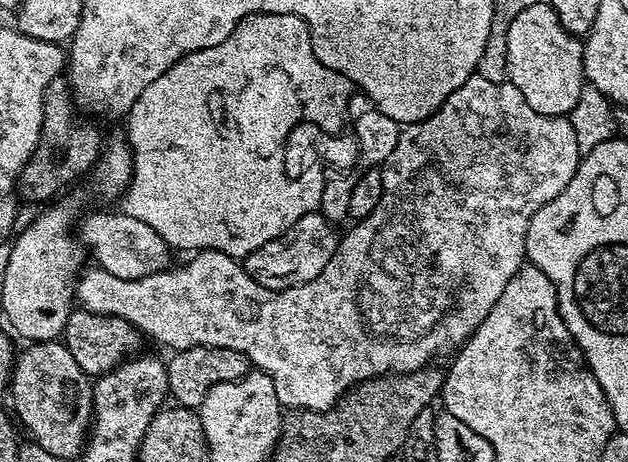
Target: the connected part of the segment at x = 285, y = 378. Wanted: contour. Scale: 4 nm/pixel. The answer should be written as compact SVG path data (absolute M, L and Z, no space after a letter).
M472 75L460 86L460 90L451 92L447 100L426 120L415 124L405 125L399 131L396 150L386 159L382 168L382 193L380 202L376 202L376 210L368 214L363 220L357 221L338 241L336 254L332 254L332 262L312 278L312 282L296 284L293 288L286 288L282 292L273 292L260 282L256 282L246 272L245 267L235 257L223 252L199 251L187 264L171 266L164 272L148 274L144 278L116 278L116 274L108 274L108 270L97 266L90 266L79 275L76 285L76 300L81 307L96 315L115 316L124 319L134 328L138 329L143 337L151 336L162 344L167 344L170 350L181 350L183 348L227 348L236 350L250 359L251 365L259 372L267 372L276 386L276 398L281 402L283 409L297 410L300 412L326 412L333 408L345 397L350 389L365 380L377 380L380 376L391 374L405 374L408 372L419 372L427 367L437 356L449 357L457 353L458 349L470 339L471 334L488 318L492 306L504 294L504 286L512 282L512 278L526 260L526 235L528 226L540 210L556 194L572 182L572 178L578 169L580 153L577 146L576 133L569 119L564 116L551 116L536 114L528 102L524 102L524 94L516 90L516 86L510 83L488 82L488 78Z

